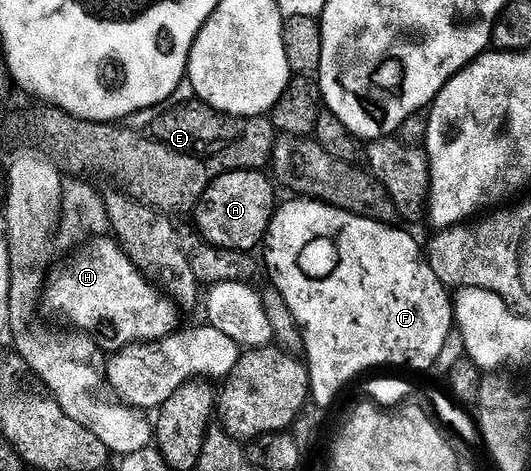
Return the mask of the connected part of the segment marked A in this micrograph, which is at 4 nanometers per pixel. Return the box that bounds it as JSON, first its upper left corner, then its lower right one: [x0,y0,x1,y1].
[195,170,274,252]

